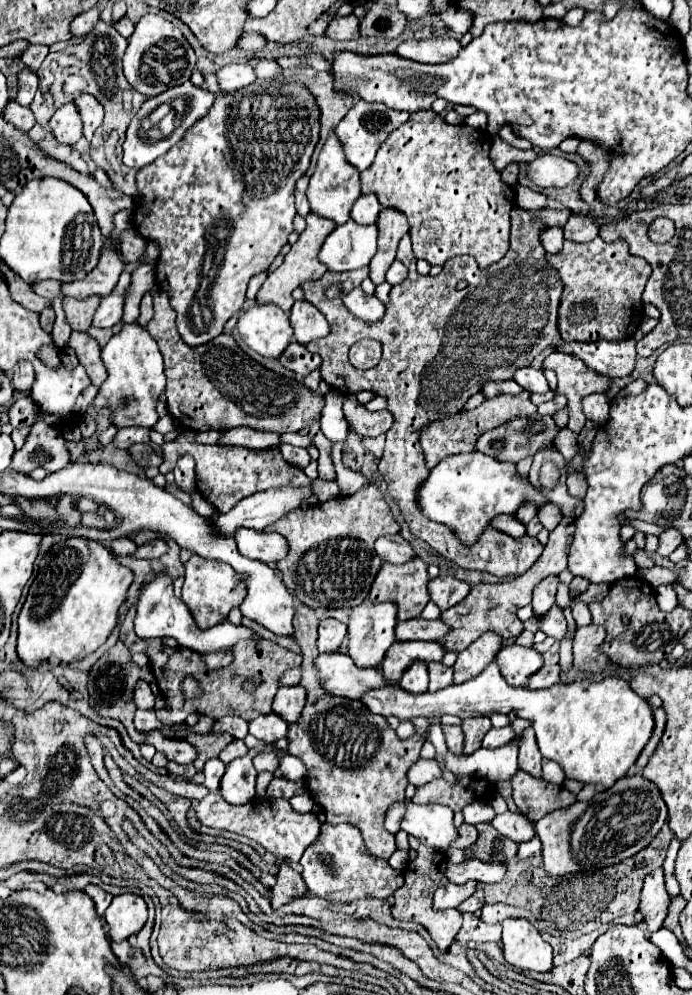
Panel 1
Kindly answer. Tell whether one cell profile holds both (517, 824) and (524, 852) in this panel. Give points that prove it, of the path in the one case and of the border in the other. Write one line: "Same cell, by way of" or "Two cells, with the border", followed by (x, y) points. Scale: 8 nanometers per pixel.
Two cells, with the border (518, 845), (528, 842), (529, 840), (531, 840), (531, 838), (533, 838), (534, 835), (536, 835)

